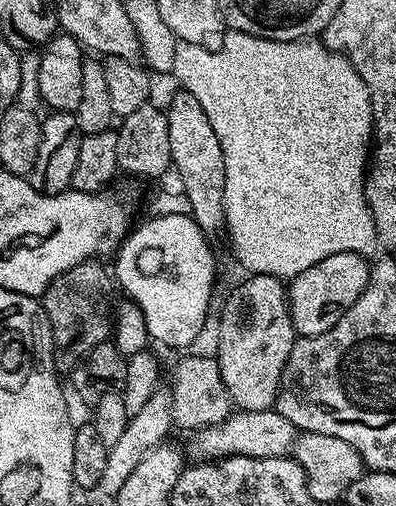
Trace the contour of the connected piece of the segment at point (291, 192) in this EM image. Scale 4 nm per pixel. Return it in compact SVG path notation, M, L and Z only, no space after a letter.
M228 29L222 47L213 51L177 41L174 45L172 75L180 78L184 82L181 84L186 85L187 91L202 105L202 109L206 109L206 117L210 117L210 125L222 145L222 157L226 165L224 227L226 232L228 231L229 241L232 242L232 251L236 254L237 261L245 267L245 272L253 275L272 275L281 281L290 281L298 273L302 273L302 269L310 269L310 265L318 265L318 261L334 257L334 253L371 256L371 251L375 249L376 243L378 244L378 236L368 199L364 196L364 180L370 166L370 152L374 146L376 113L372 109L372 94L366 81L362 81L362 77L345 55L312 37L278 41L261 35L251 35L249 31Z

